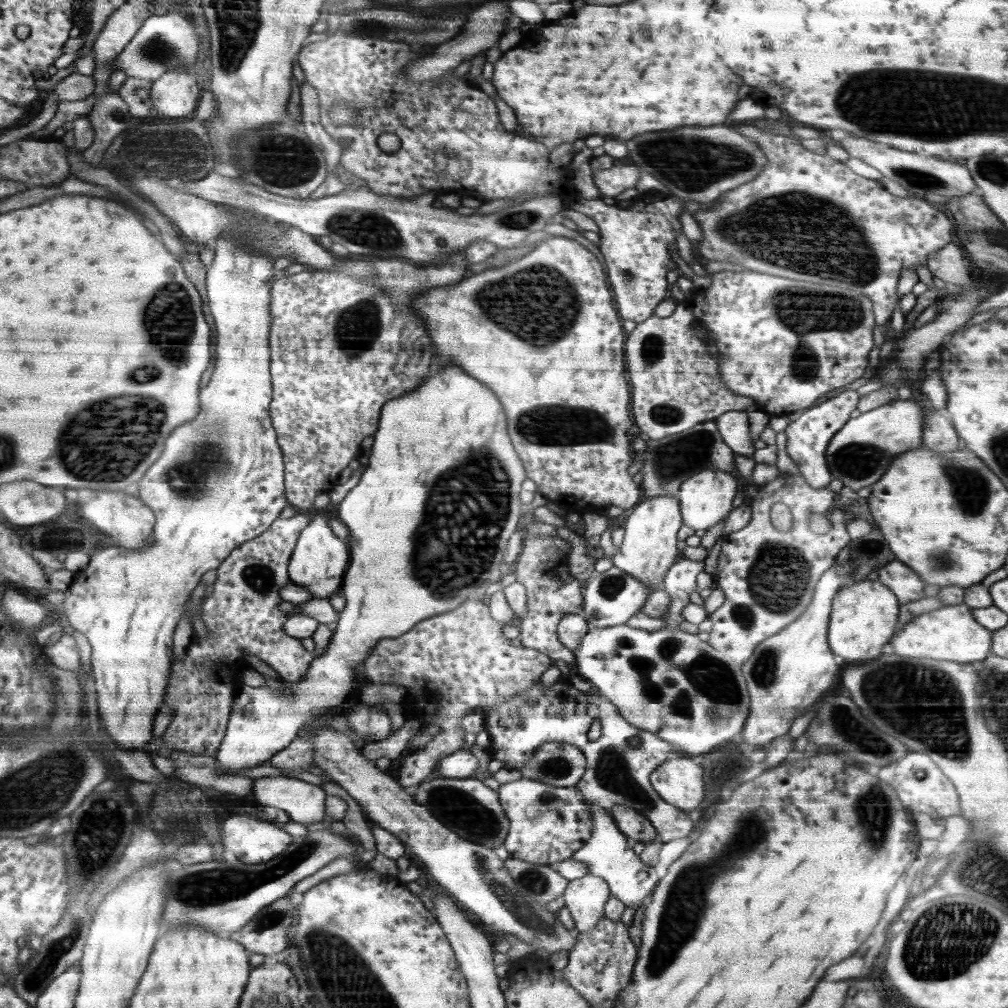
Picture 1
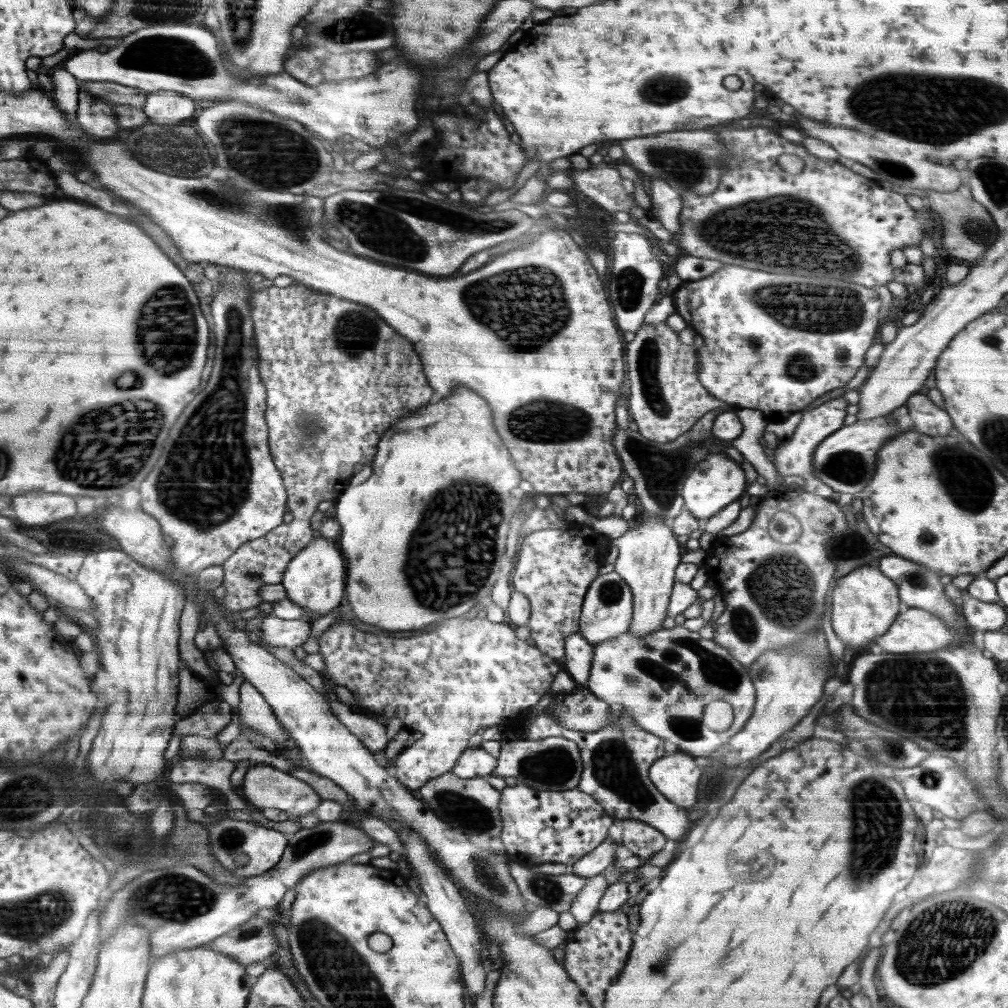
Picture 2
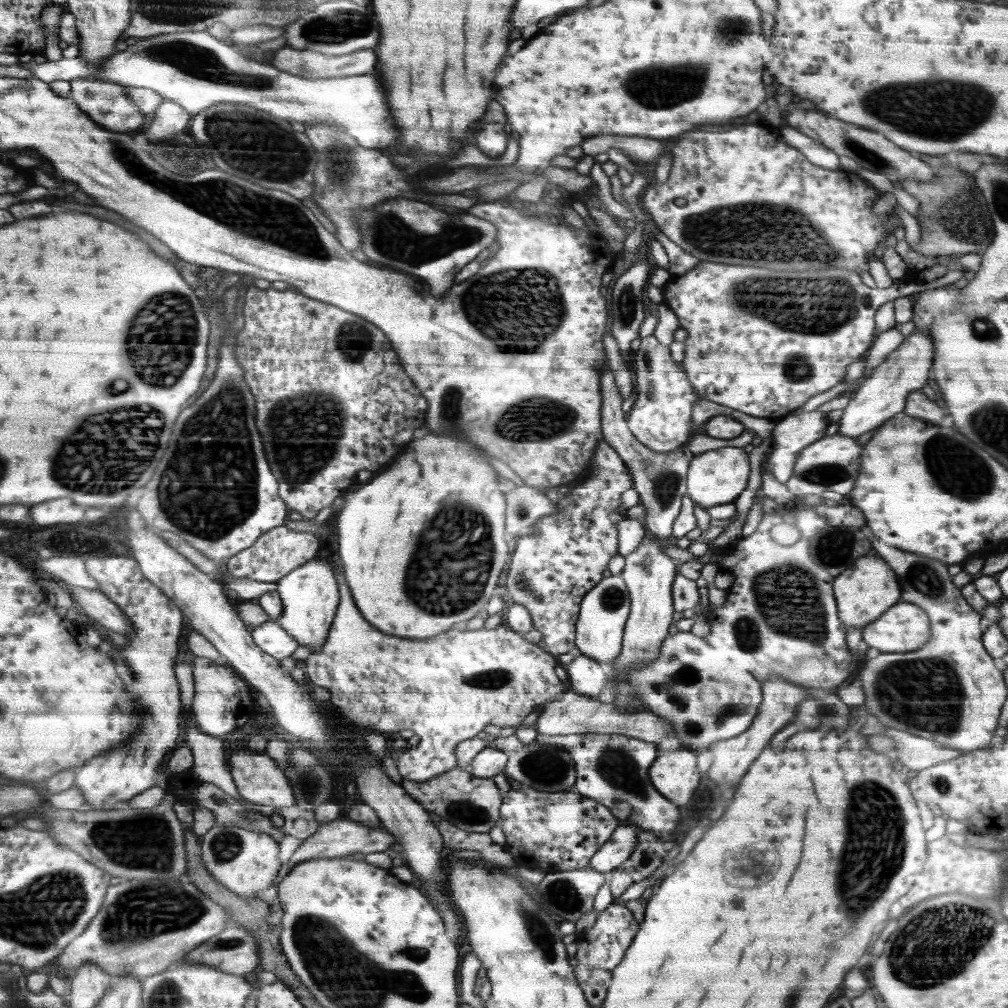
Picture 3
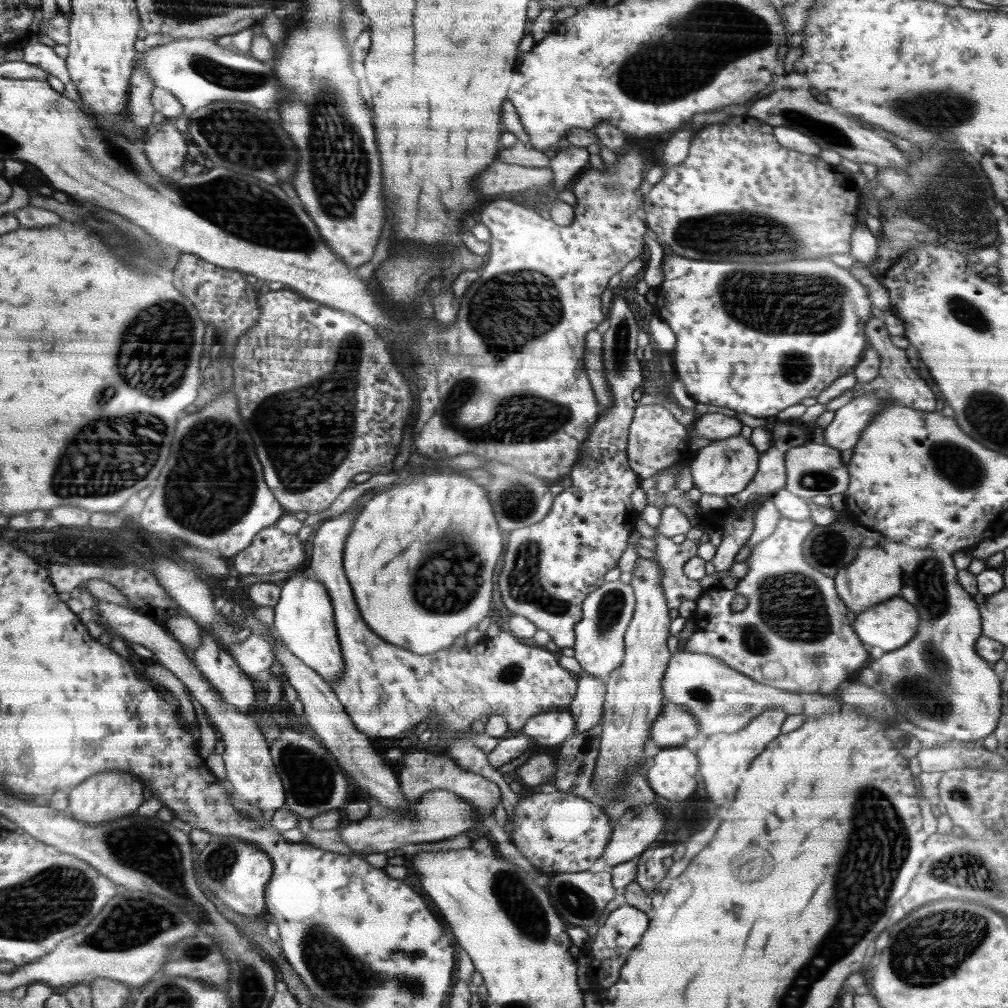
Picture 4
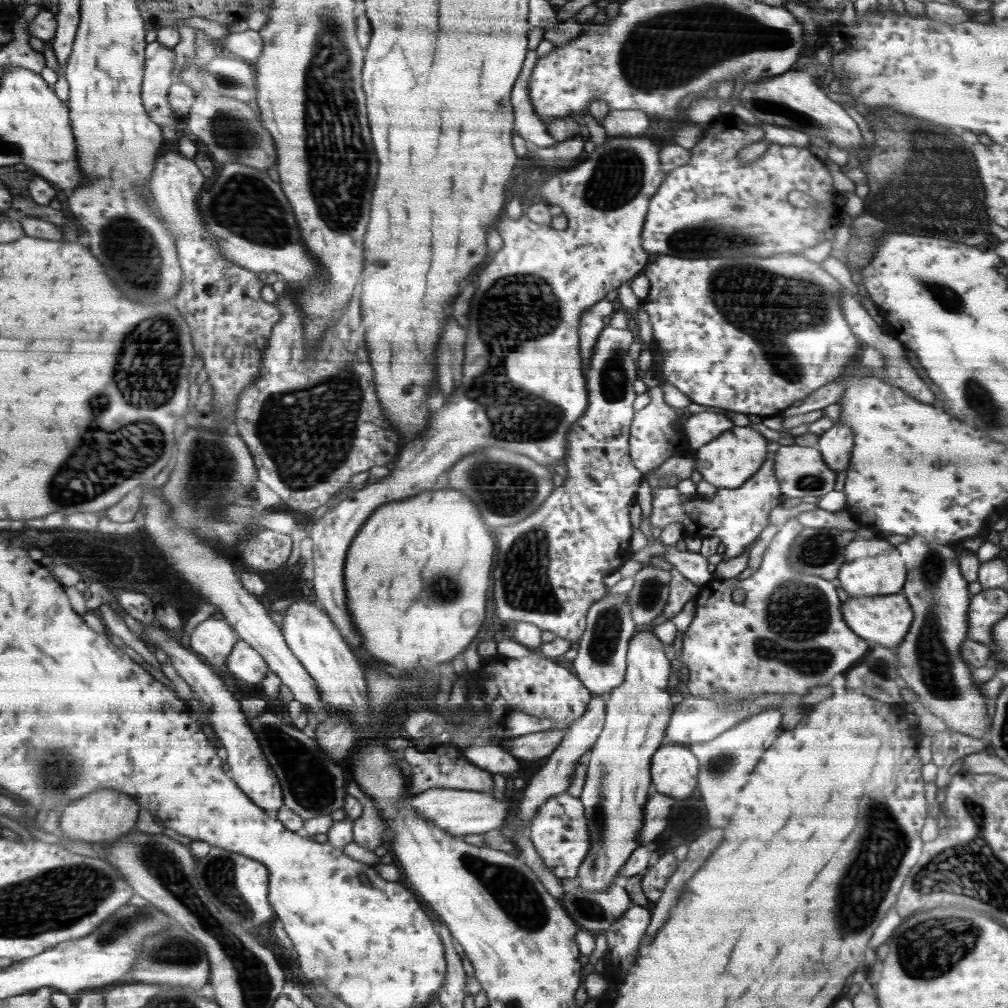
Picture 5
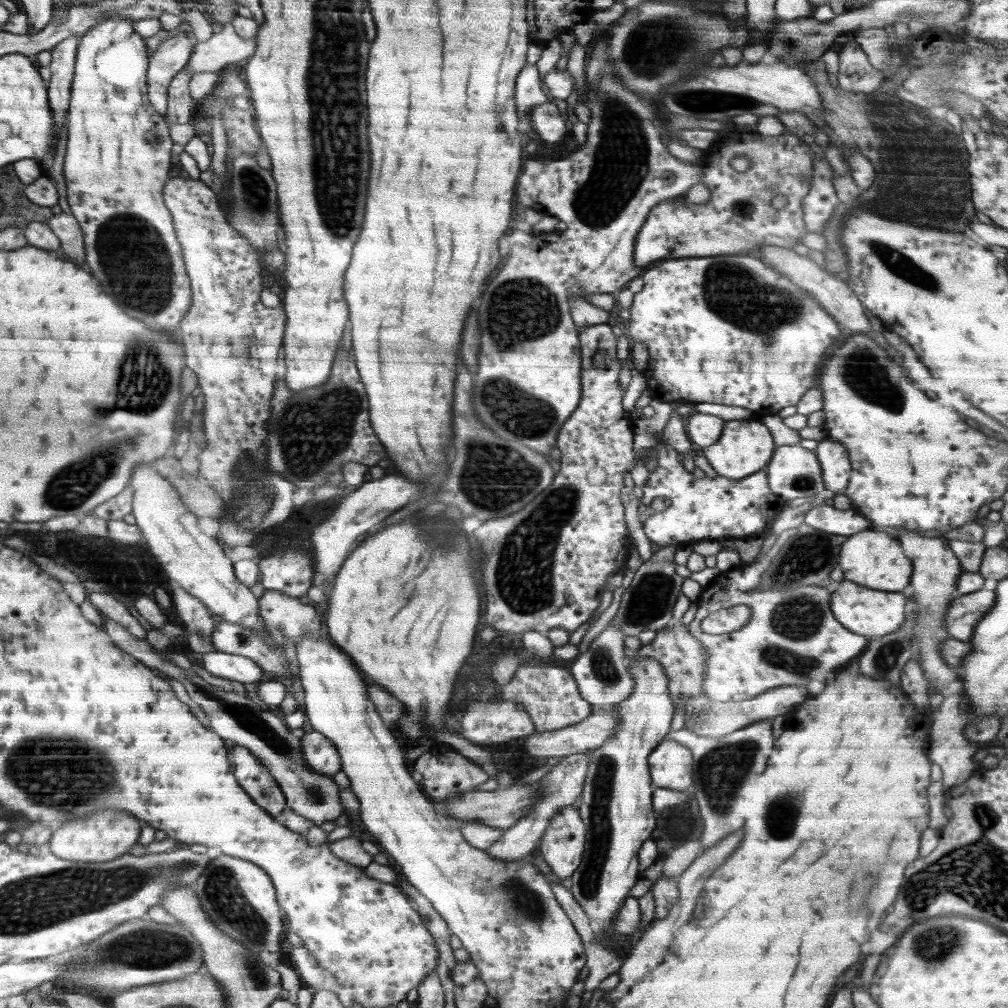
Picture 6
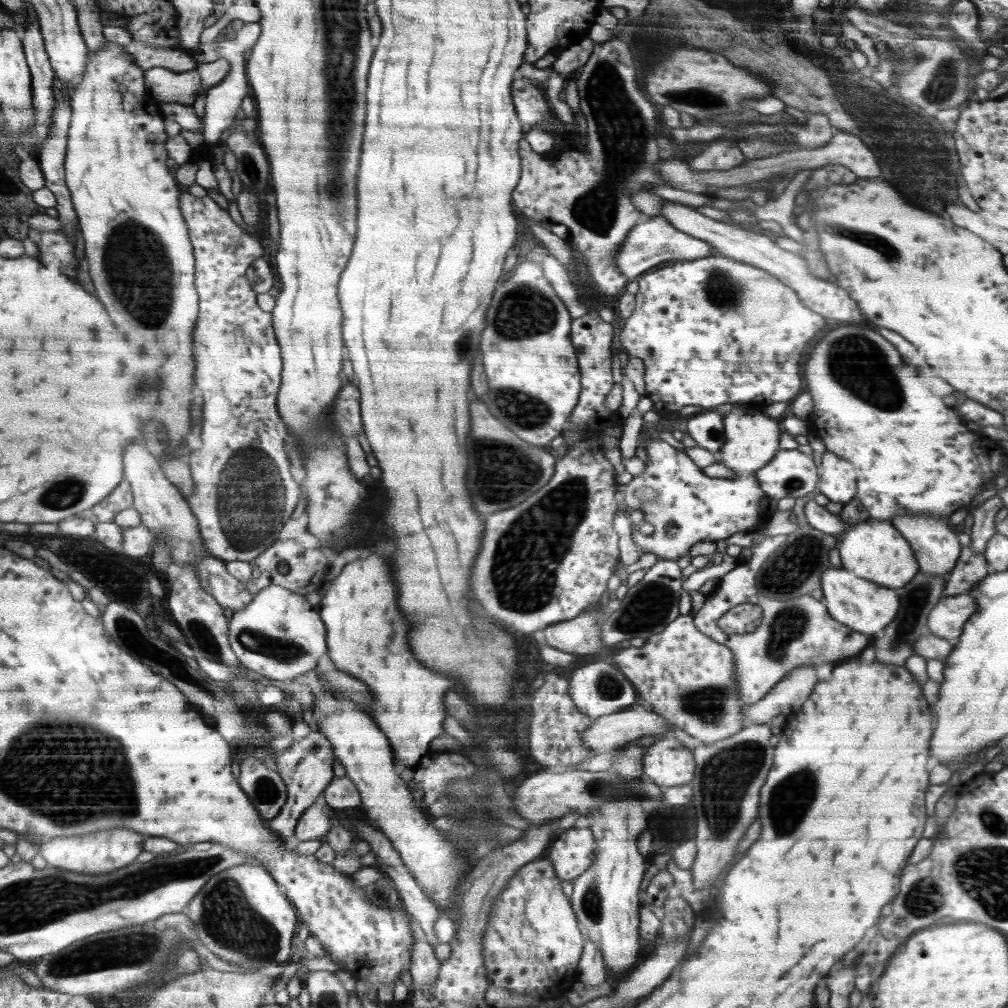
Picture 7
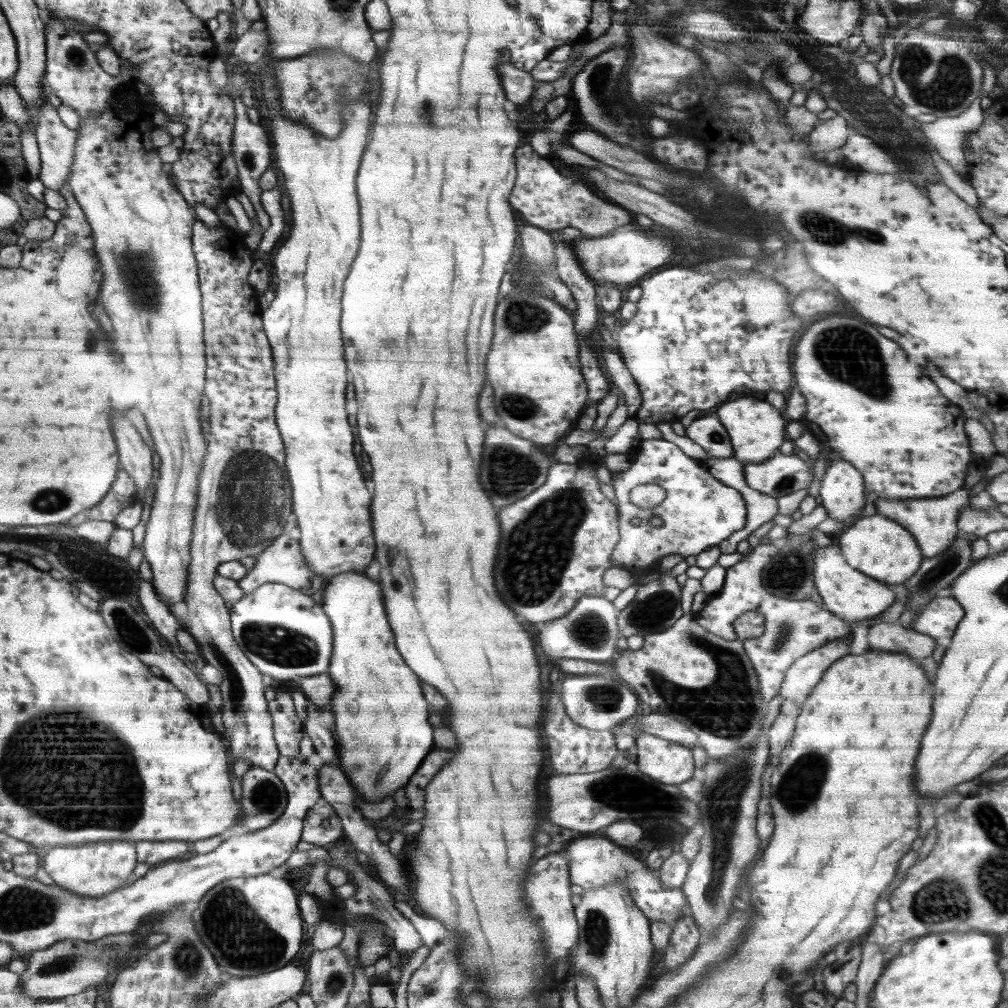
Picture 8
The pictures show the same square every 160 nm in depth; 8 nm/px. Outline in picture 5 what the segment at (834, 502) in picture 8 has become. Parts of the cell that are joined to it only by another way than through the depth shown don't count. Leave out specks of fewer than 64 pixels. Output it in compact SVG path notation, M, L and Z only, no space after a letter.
M839 422L819 435L819 438L816 447L822 452L828 468L835 470L836 473L847 470L855 446L854 431Z

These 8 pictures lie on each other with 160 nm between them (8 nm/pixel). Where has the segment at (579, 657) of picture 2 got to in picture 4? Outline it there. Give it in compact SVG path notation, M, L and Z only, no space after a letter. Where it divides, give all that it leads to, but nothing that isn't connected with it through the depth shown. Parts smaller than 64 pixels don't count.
M585 671L578 675L579 693L572 702L575 729L572 735L588 732L602 721L603 704L607 693L604 680Z

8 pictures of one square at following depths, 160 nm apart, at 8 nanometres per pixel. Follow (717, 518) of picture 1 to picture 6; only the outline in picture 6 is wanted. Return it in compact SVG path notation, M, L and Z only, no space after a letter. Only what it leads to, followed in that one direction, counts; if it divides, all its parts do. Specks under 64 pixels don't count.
M732 420L728 422L728 426L724 426L724 436L701 453L706 455L710 466L718 475L730 480L740 480L765 469L766 464L771 462L772 452L774 442L771 431L761 420Z

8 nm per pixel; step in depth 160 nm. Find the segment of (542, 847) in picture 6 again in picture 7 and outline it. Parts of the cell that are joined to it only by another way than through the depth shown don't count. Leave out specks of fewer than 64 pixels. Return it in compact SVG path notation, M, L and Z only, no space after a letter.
M573 826L559 831L556 839L546 849L545 857L555 866L560 878L572 882L596 859L596 846L592 830Z

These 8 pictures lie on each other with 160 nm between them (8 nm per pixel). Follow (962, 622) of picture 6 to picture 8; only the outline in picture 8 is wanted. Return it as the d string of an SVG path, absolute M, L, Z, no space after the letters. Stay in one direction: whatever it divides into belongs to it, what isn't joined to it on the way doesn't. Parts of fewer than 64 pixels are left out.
M935 596L934 600L914 617L911 628L946 643L954 636L964 616L966 611L954 597Z

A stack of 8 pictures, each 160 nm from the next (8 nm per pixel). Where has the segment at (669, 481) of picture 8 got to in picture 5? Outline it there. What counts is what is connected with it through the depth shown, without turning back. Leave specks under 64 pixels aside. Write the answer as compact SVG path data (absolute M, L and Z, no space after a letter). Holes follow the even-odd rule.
M660 388L649 390L650 403L636 411L635 422L631 425L630 452L637 469L647 472L658 468L666 458L678 456L686 448L686 436L681 428L674 428L674 424L680 425L676 418L676 410L666 406L662 400L663 392ZM774 458L763 462L759 472L746 484L735 489L717 488L711 497L679 497L676 487L659 487L653 492L649 524L656 528L667 528L670 524L681 524L684 533L694 538L719 536L725 551L723 561L746 553L746 548L755 543L760 532L769 525L770 511L775 506L786 504L779 481L775 477Z

